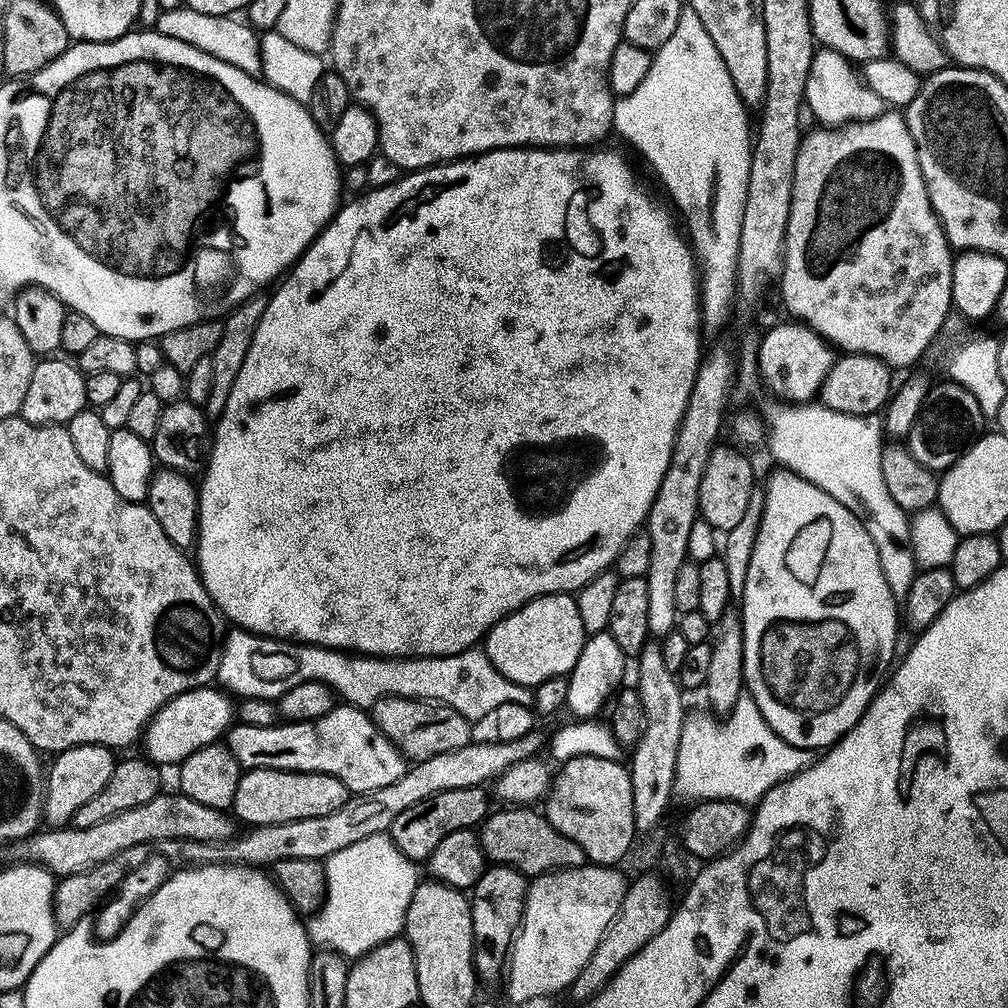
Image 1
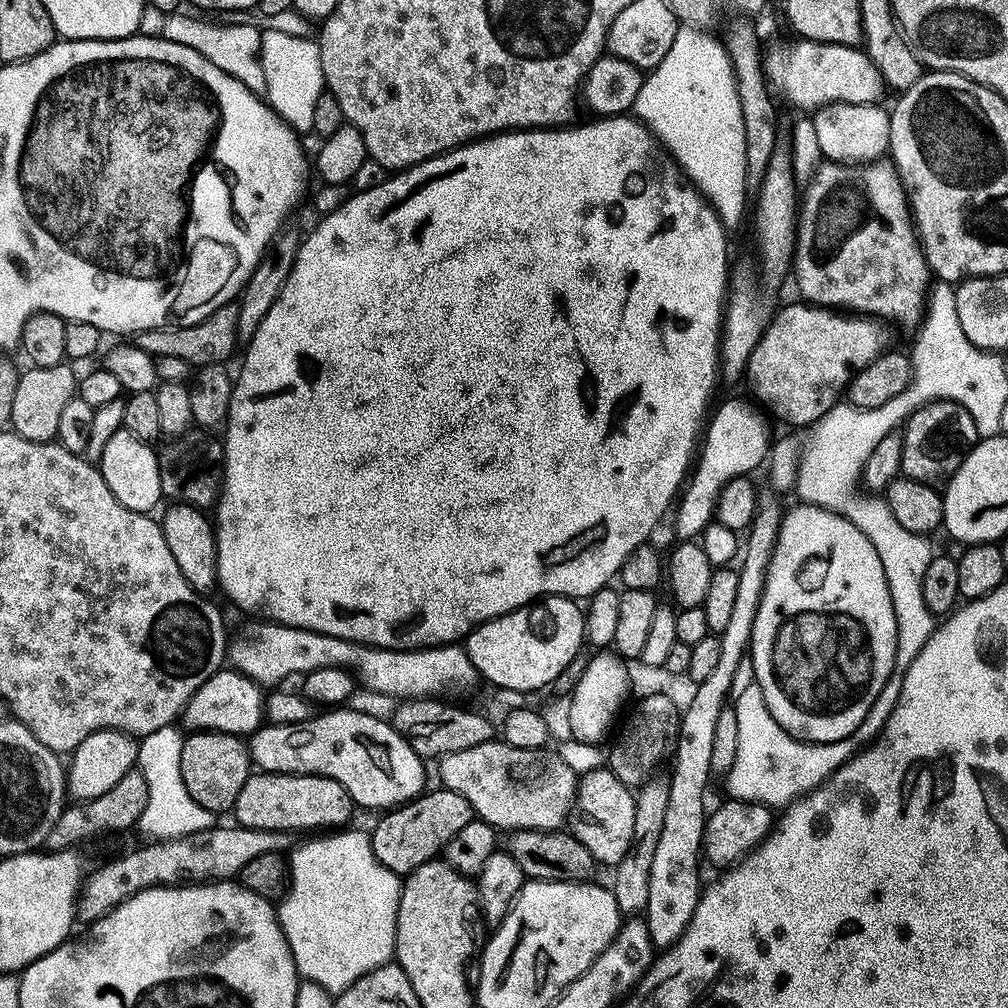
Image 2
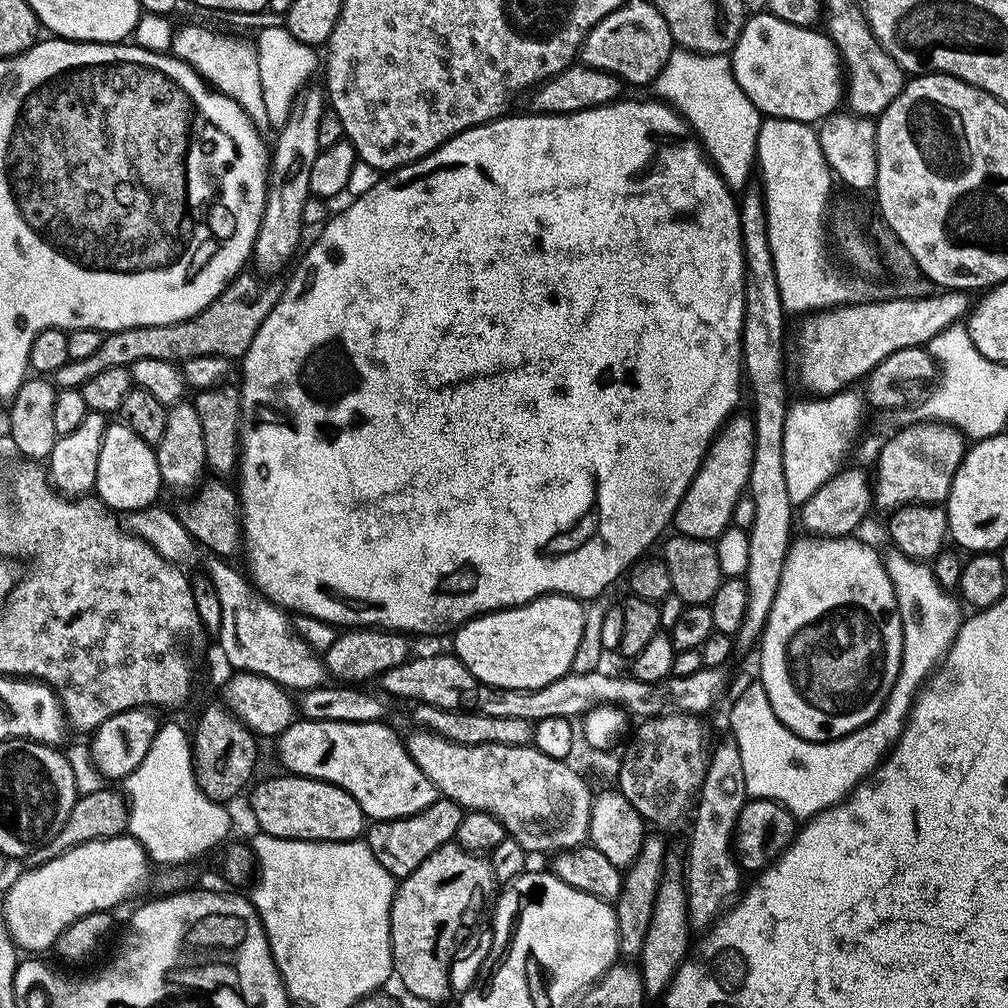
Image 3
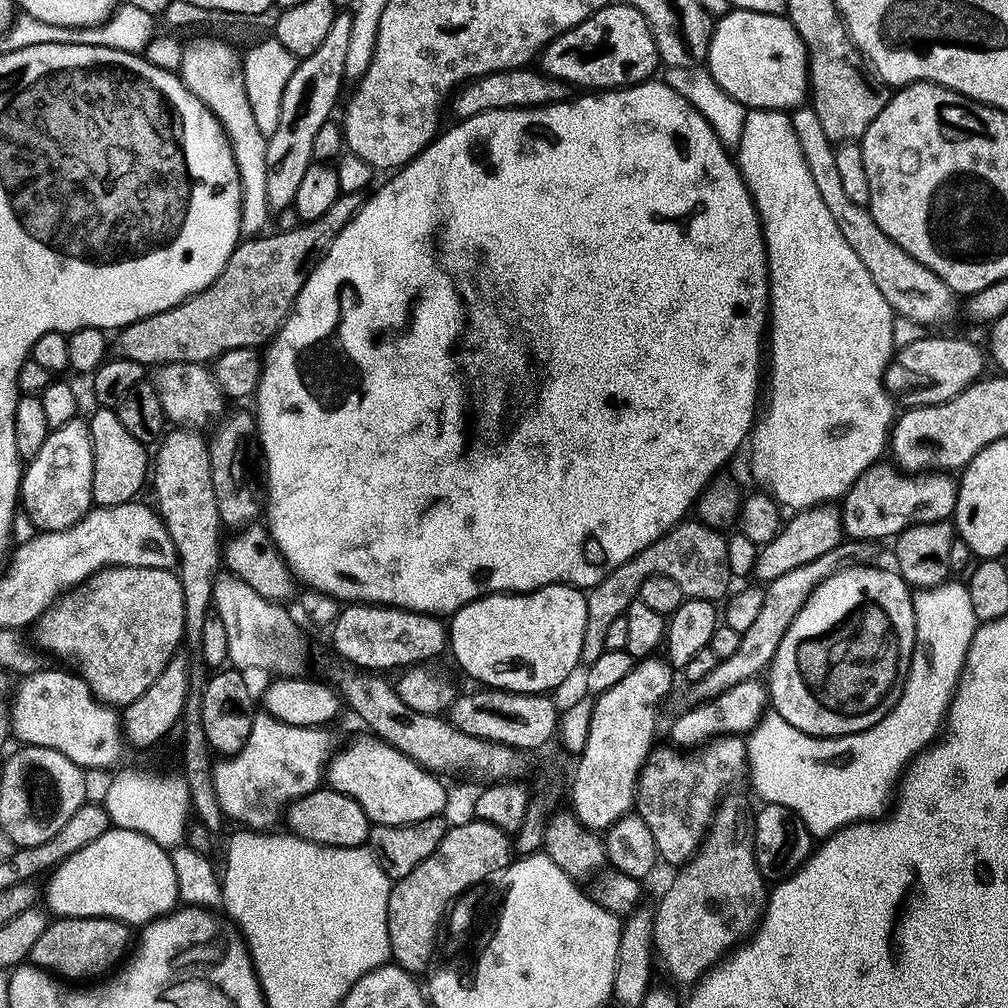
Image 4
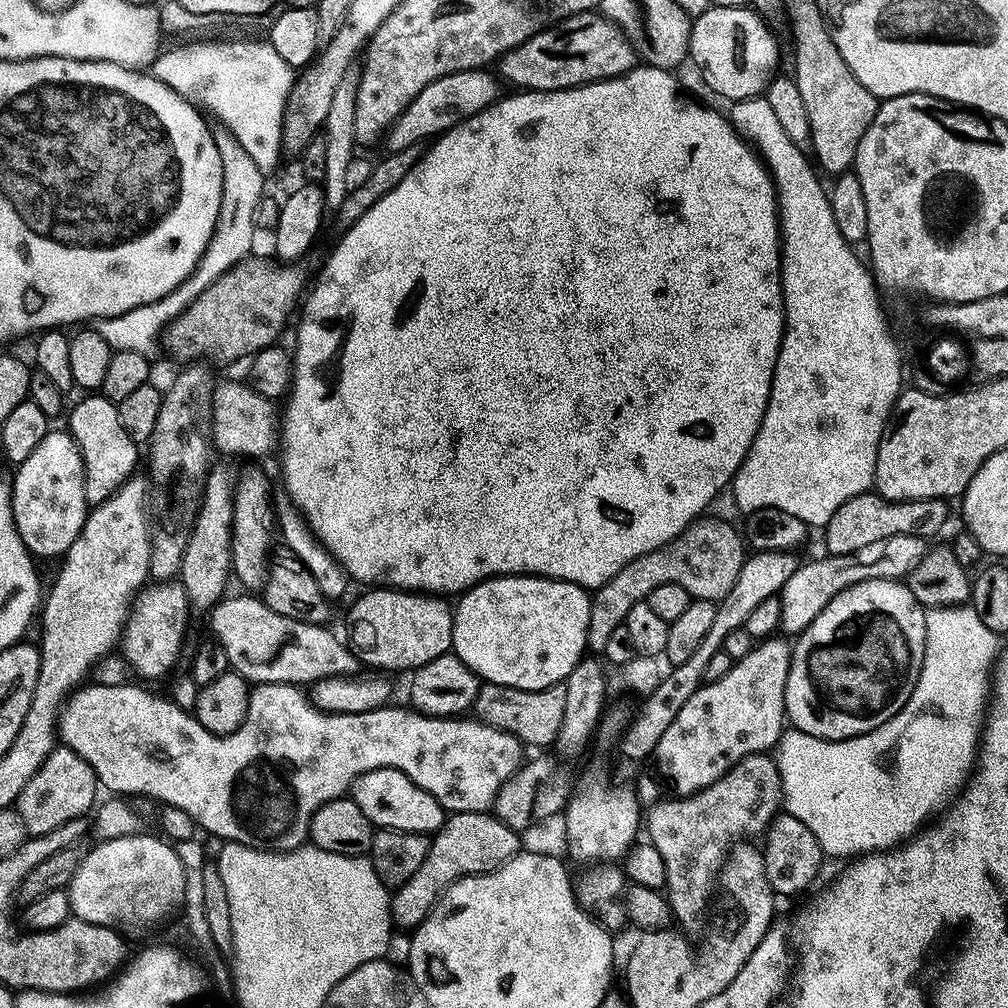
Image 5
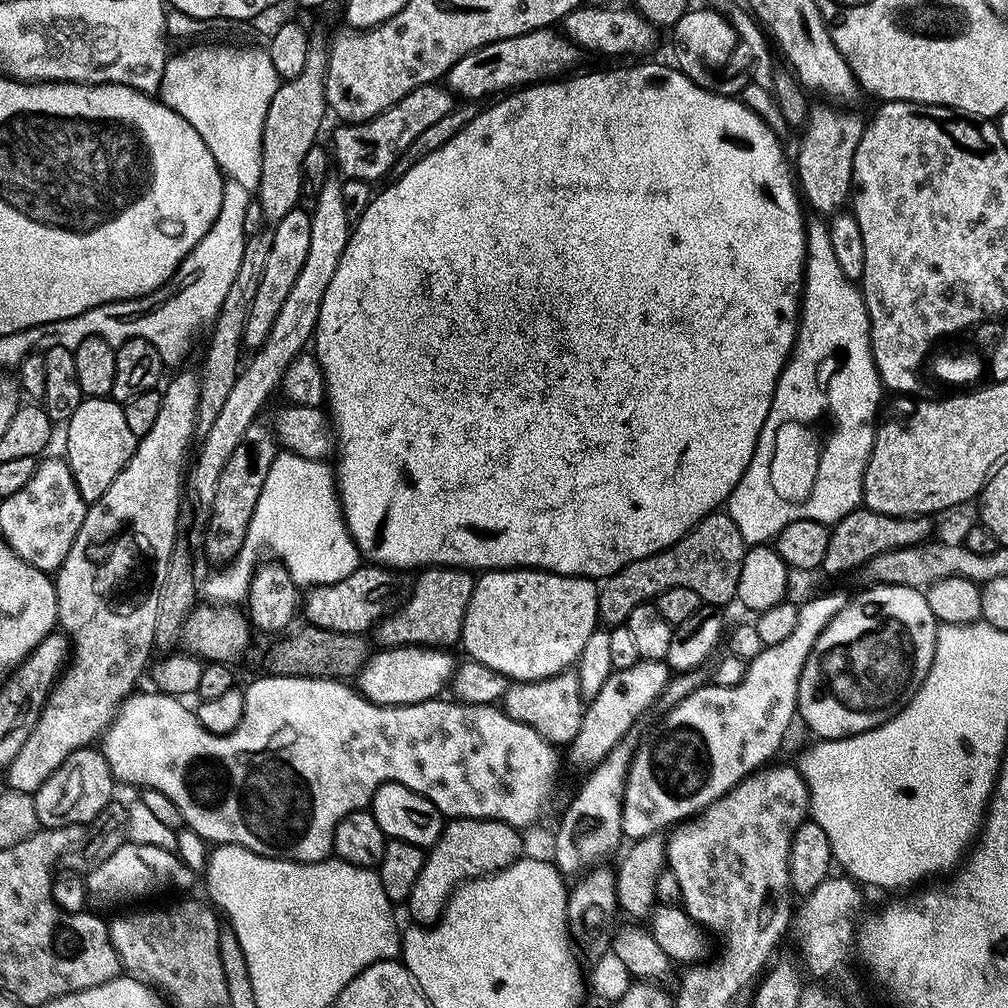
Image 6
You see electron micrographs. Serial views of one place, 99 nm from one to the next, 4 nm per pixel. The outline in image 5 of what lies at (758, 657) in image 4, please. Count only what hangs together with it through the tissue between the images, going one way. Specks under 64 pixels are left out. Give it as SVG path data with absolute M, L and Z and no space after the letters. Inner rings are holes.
M894 534L894 538L882 538L879 542L869 542L862 546L862 550L854 550L850 554L838 554L829 556L820 554L817 560L808 560L801 563L786 578L786 582L780 591L780 605L782 606L782 618L780 619L779 631L795 638L826 610L826 606L842 590L854 586L858 582L867 580L898 580L903 581L909 572L918 566L918 562L924 557L926 540L922 536L910 534Z

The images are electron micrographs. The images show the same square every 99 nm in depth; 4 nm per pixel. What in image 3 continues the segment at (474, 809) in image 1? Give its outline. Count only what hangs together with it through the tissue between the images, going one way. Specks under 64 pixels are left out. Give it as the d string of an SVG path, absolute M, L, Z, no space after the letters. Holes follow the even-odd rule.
M438 798L426 810L422 810L413 816L403 816L393 820L377 820L369 823L366 828L366 842L382 862L382 866L393 878L403 878L418 870L434 850L438 850L443 844L453 843L456 839L458 822L462 822L465 809L447 798Z

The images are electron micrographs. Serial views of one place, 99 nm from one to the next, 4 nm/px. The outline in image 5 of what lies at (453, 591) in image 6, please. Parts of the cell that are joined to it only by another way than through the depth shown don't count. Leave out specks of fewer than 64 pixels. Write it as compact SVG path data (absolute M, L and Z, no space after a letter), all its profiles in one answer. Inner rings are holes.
M383 586L373 587L371 590L364 590L364 593L357 598L352 609L348 612L348 636L346 635L346 643L355 656L360 659L361 665L370 667L372 670L383 670L385 673L400 672L403 668L407 670L418 669L428 662L433 662L440 655L446 655L452 652L452 639L454 638L454 608L451 603L447 604L445 597L440 594L429 594L427 592L409 592L399 588L385 588Z

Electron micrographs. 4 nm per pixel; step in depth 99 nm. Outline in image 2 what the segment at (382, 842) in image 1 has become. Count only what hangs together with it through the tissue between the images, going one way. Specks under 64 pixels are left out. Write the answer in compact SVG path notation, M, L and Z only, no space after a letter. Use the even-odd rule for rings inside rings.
M336 830L322 840L308 840L290 852L290 879L287 892L279 901L276 916L292 951L296 971L328 992L345 992L370 970L389 963L396 950L396 919L402 880L378 860L367 831Z

